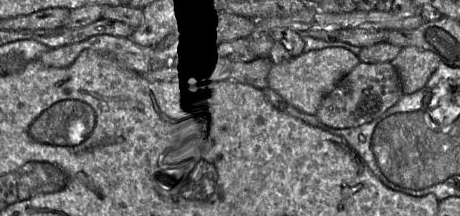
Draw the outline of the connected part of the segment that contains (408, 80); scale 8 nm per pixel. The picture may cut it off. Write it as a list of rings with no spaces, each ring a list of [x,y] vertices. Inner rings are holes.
[[[408,46],[390,63],[399,74],[403,93],[412,94],[426,85],[440,62],[435,53]]]

